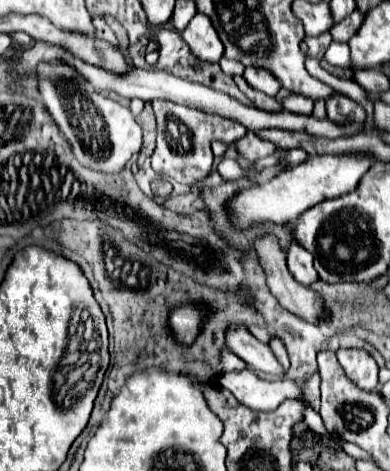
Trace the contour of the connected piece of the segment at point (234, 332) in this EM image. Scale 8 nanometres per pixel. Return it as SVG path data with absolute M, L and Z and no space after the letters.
M230 327L226 335L228 349L248 363L250 369L258 369L270 375L282 375L284 369L276 363L272 349L266 343L260 343L246 327Z

